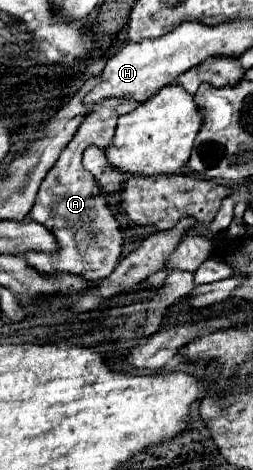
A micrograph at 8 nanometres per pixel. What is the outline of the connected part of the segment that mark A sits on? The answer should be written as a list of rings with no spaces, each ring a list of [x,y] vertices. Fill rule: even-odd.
[[[105,98],[101,100],[83,120],[73,140],[65,146],[55,166],[47,172],[45,180],[41,182],[41,188],[37,192],[37,200],[29,212],[29,216],[35,222],[41,222],[47,226],[59,242],[59,252],[45,256],[41,252],[29,252],[25,254],[29,266],[43,274],[51,272],[69,272],[69,274],[83,274],[89,280],[101,280],[107,278],[113,268],[117,266],[117,260],[121,258],[121,244],[123,236],[119,230],[117,220],[113,218],[111,210],[107,208],[105,196],[99,192],[97,182],[91,172],[87,172],[81,166],[81,154],[89,144],[95,144],[99,148],[105,148],[113,138],[113,126],[117,124],[117,118],[125,112],[131,112],[137,108],[137,100],[133,98]]]

